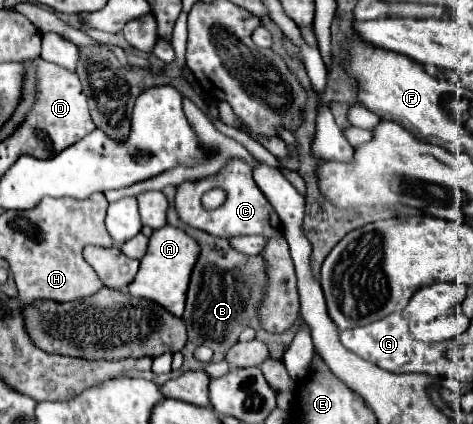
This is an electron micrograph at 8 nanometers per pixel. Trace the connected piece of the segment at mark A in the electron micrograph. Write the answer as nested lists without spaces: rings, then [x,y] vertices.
[[[163,226],[151,234],[137,276],[125,290],[135,298],[153,300],[165,310],[169,310],[171,314],[181,316],[185,306],[185,294],[187,294],[187,278],[191,276],[191,264],[195,264],[197,254],[199,254],[199,244],[191,236],[187,236],[181,228]]]

